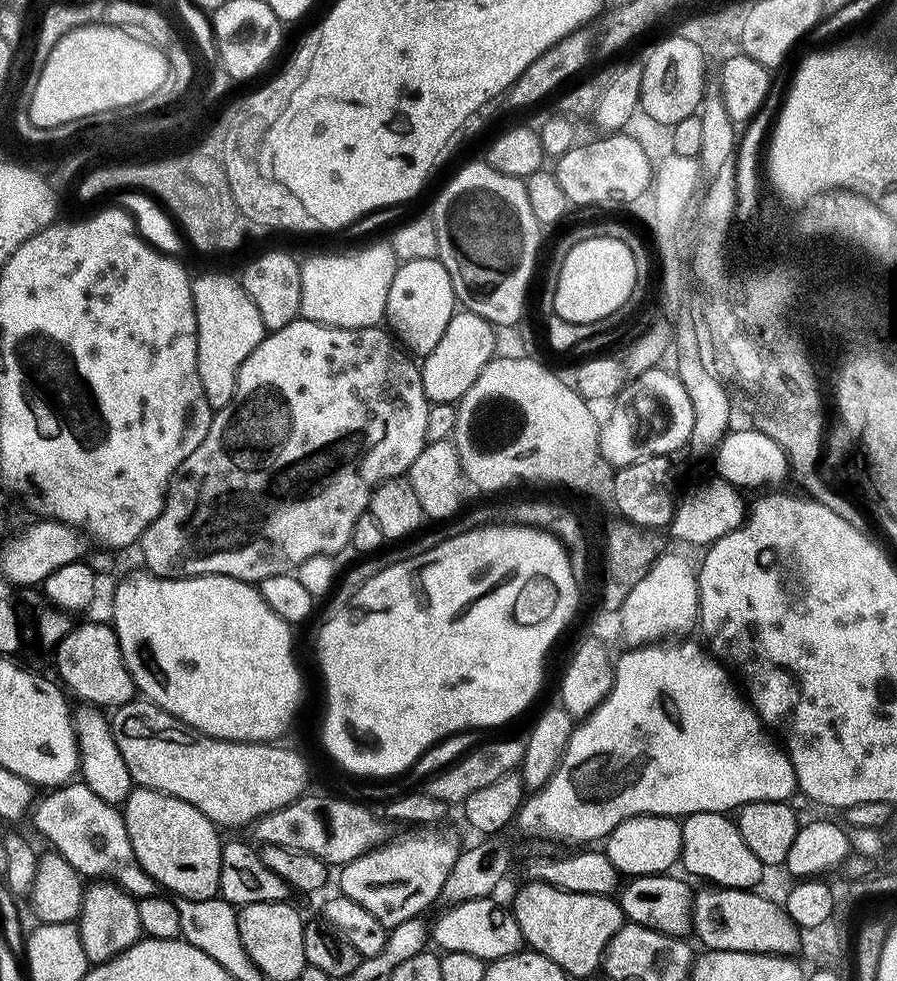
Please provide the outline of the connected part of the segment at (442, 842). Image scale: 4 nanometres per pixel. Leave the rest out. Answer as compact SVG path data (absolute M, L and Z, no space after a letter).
M424 830L421 836L404 836L401 840L392 838L362 853L339 869L339 891L358 906L366 906L387 929L426 913L435 900L441 899L443 884L462 851L454 833L440 831L444 830Z

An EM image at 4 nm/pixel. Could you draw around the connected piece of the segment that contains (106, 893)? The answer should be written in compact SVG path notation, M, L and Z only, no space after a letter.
M103 878L89 883L80 903L78 927L82 950L86 950L89 965L105 964L107 960L113 960L118 953L134 946L136 941L141 939L137 897L123 892L117 884Z

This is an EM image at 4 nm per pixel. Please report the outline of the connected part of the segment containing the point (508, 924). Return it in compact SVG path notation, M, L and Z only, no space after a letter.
M492 898L479 900L468 900L460 903L453 903L431 925L430 932L436 936L435 947L444 952L465 952L474 954L474 958L482 958L485 962L501 960L503 956L509 956L521 951L522 937L516 917L511 911L496 908Z

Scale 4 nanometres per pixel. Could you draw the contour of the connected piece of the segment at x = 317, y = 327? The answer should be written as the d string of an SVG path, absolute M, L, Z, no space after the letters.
M297 318L282 326L282 330L268 332L250 358L242 362L234 386L234 398L230 398L226 406L215 409L206 438L202 438L198 450L190 454L156 521L140 536L138 549L144 555L143 567L158 576L232 576L236 580L259 582L291 573L315 555L343 553L343 548L351 545L355 523L368 511L376 489L388 480L399 480L411 473L414 462L428 443L426 414L429 407L426 390L422 390L420 364L401 347L395 335L383 327L331 328L313 320Z

